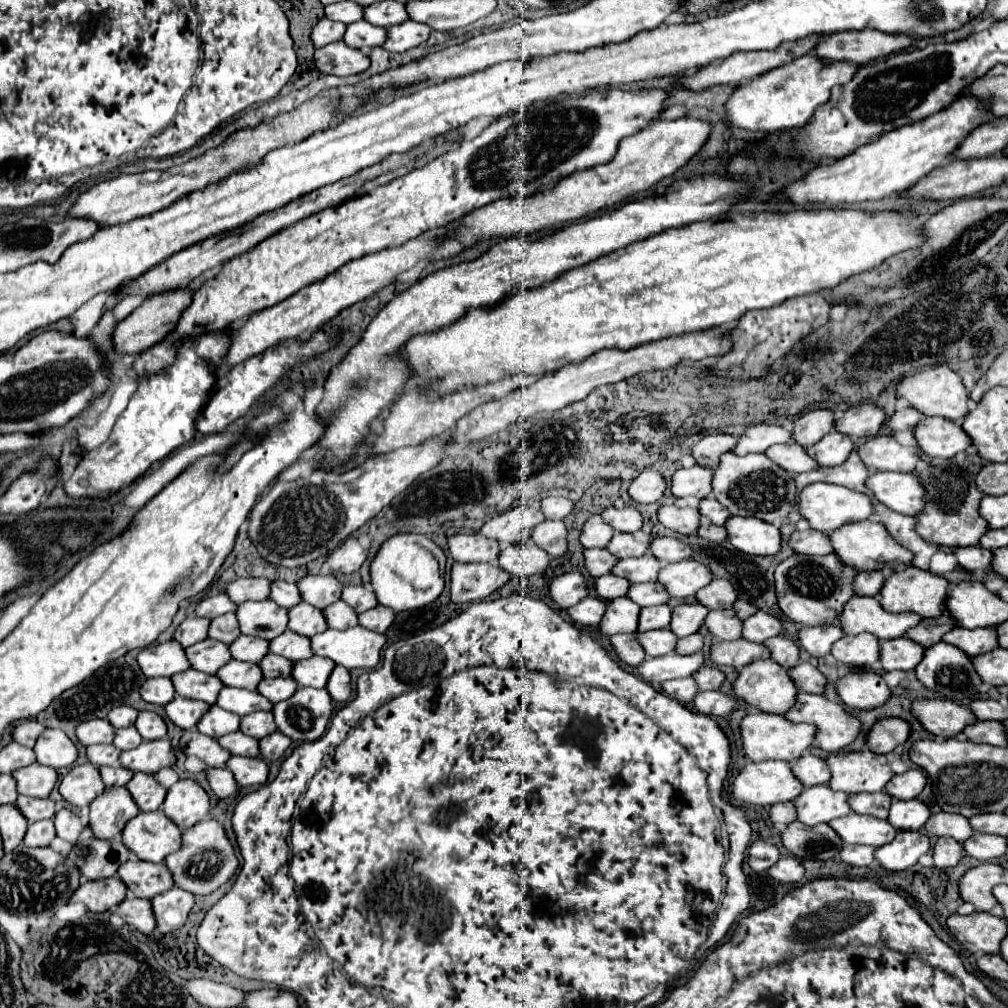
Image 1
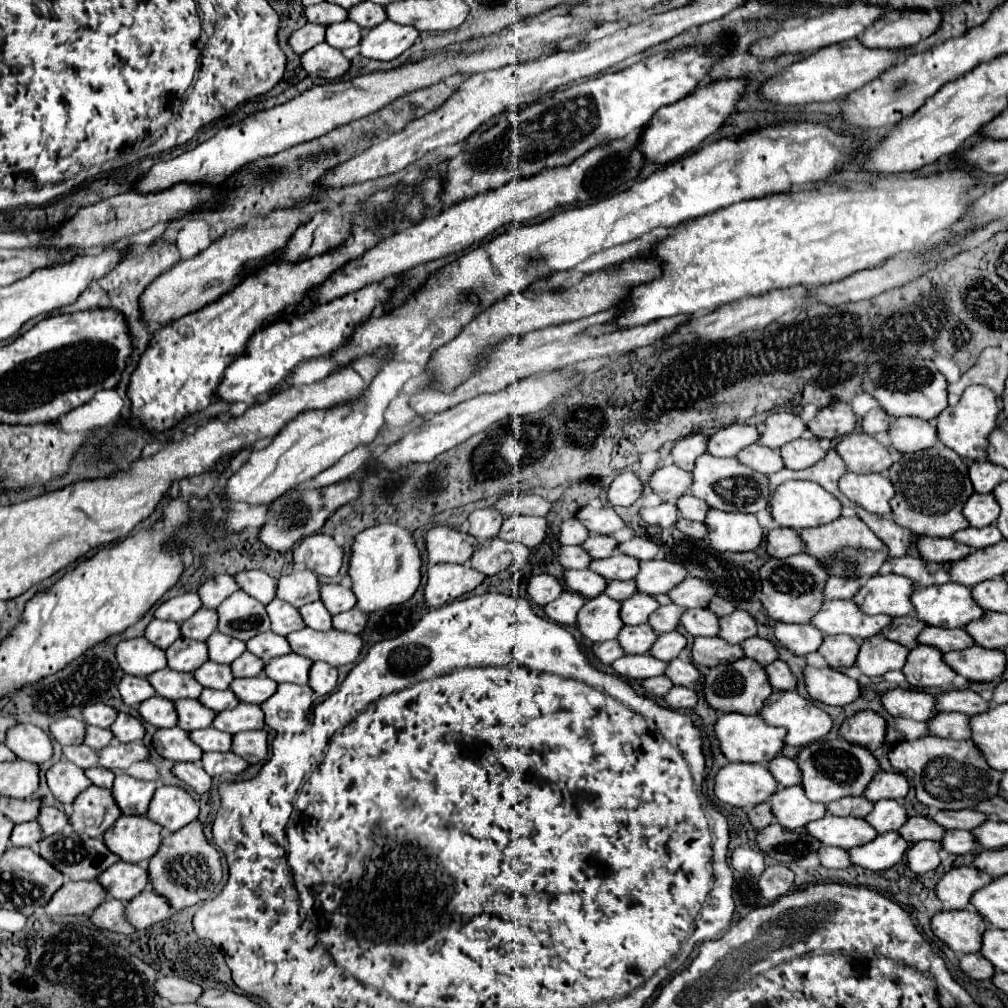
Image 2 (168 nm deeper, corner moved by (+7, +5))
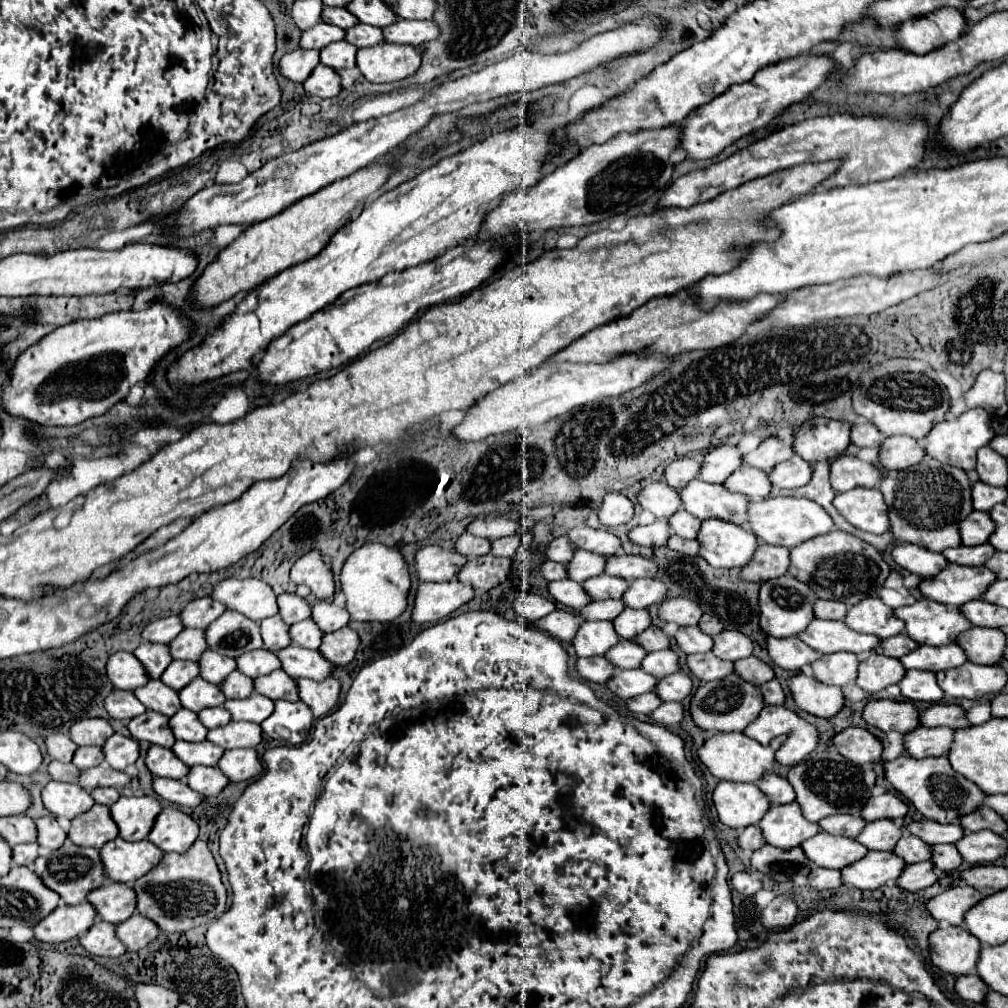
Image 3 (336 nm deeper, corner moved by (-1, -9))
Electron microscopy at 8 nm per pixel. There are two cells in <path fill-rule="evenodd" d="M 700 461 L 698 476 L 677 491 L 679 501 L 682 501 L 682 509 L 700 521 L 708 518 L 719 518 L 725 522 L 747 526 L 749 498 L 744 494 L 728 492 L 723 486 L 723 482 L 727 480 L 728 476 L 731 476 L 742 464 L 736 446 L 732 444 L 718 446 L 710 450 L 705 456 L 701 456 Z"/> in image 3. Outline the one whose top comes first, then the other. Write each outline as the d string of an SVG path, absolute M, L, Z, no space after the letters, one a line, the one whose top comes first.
M732 444L710 450L700 458L698 478L711 484L723 484L741 466L741 456Z
M696 477L678 490L682 509L700 521L719 518L725 522L747 526L747 504L744 494L731 493L723 484L703 482Z

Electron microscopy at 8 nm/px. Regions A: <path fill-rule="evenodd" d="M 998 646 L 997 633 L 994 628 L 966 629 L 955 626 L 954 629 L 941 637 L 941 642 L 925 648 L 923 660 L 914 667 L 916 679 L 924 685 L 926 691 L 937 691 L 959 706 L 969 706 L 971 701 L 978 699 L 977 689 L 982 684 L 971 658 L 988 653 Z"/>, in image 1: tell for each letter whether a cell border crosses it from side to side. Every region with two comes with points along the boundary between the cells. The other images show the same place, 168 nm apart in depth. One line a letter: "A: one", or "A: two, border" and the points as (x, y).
A: two, border (941, 641), (949, 642), (960, 648), (970, 658)

